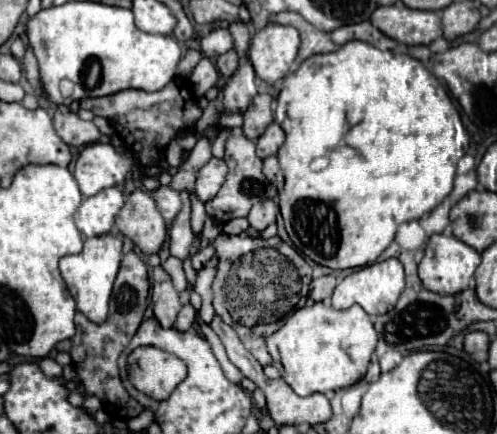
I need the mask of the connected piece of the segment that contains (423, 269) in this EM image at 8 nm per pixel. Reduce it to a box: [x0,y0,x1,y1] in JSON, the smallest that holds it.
[419,234,481,294]

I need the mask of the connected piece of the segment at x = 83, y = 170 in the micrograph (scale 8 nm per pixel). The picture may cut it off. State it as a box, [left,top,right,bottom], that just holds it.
[75,142,131,196]

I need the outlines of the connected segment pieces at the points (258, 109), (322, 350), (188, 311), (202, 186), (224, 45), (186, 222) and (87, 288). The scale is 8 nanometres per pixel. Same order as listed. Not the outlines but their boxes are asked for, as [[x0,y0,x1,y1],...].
[[243,94,273,140],[266,302,377,396],[175,304,197,330],[195,158,227,202],[201,28,233,58],[169,190,193,260],[59,234,123,322]]

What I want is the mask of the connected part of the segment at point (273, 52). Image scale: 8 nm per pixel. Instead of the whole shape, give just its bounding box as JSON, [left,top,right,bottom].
[249,24,299,84]

